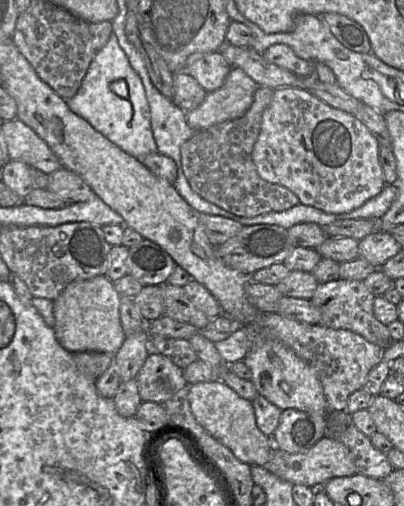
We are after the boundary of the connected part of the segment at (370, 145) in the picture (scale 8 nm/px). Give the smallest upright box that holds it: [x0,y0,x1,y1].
[252,87,386,214]

